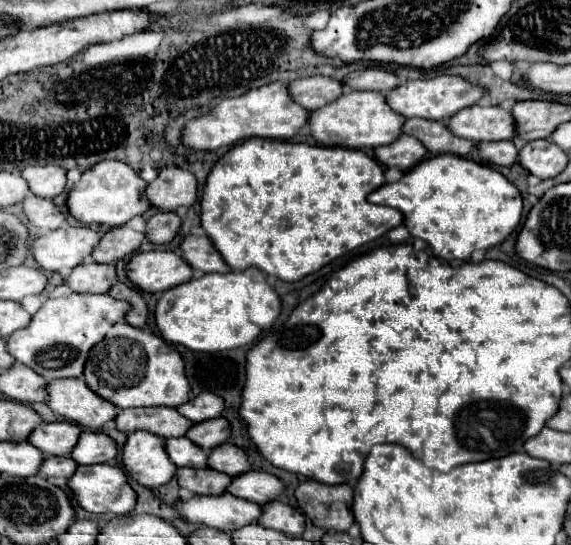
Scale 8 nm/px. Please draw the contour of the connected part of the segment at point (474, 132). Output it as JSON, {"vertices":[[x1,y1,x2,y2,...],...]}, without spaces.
{"vertices":[[465,107,459,115,453,115,447,121,447,127,453,135,463,139,479,141,503,141,515,137,515,121,511,111,499,107]]}

